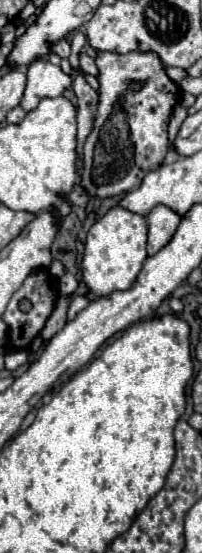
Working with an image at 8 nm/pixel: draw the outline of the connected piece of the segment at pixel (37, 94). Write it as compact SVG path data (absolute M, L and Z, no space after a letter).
M38 59L26 69L26 89L20 101L24 111L32 111L44 97L60 97L72 83L72 77L66 75L58 65L52 65L46 59Z

